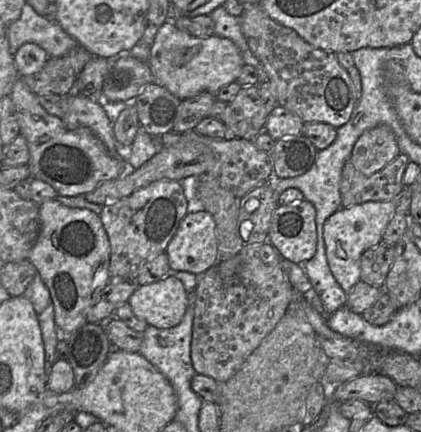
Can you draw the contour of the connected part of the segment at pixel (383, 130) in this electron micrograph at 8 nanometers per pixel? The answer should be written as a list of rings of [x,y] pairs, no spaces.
[[[379,125],[358,138],[350,160],[356,170],[370,176],[390,164],[400,153],[394,131],[387,125]]]

